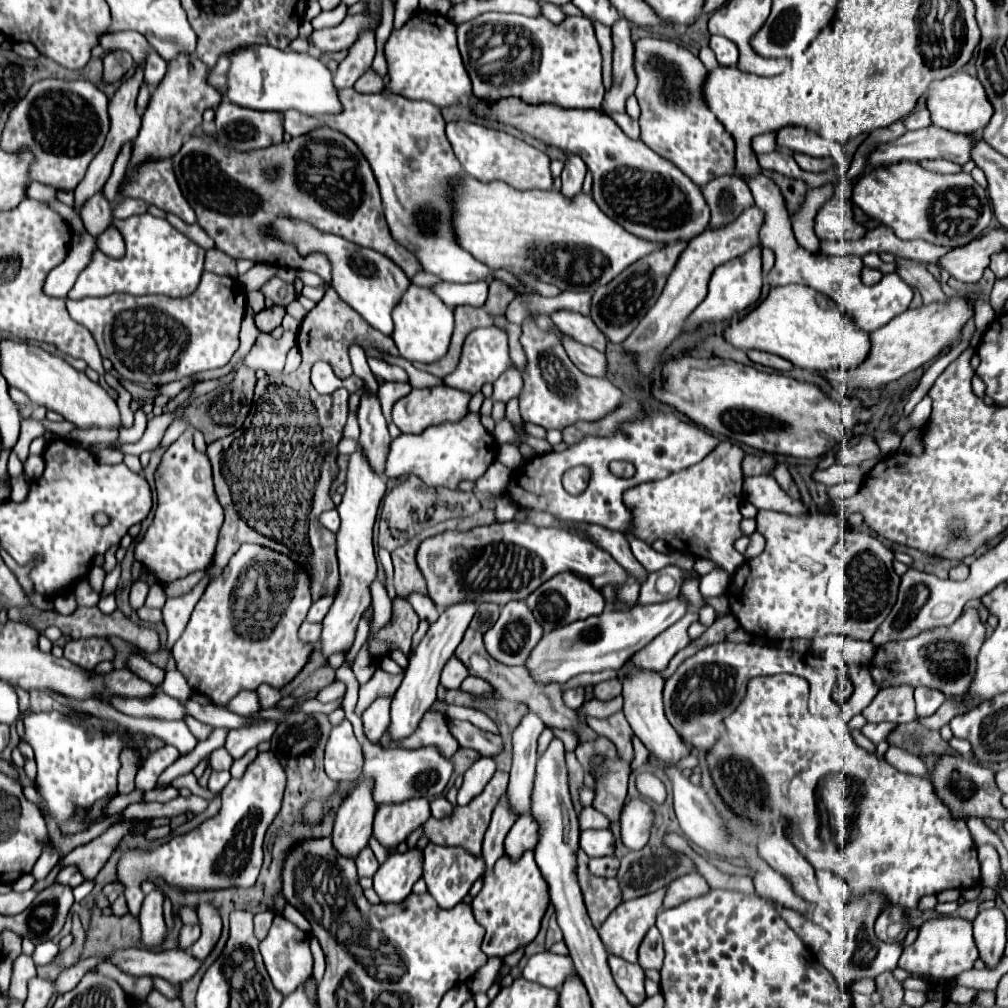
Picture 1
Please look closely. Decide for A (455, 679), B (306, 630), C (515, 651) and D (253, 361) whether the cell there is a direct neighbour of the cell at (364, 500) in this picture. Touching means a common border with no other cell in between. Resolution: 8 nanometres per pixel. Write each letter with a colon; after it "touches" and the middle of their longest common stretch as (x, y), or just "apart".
A: apart
B: touches (321, 631)
C: apart
D: apart

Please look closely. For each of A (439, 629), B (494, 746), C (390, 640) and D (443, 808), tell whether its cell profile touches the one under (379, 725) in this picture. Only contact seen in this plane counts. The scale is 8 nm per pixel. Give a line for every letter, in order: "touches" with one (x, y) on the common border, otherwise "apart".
A: touches (389, 713)
B: apart
C: apart
D: apart

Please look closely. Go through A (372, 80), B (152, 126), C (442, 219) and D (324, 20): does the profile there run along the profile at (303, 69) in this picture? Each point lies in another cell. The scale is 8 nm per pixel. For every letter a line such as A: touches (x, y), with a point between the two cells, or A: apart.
A: apart
B: touches (212, 85)
C: touches (339, 106)
D: apart

